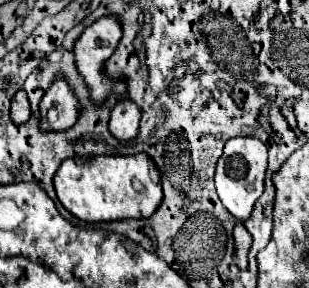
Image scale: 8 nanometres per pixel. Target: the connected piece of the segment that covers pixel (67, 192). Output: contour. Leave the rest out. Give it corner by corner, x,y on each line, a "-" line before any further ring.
100,155
66,159
54,175
54,189
60,203
78,219
88,223
148,219
162,203
162,187
150,179
150,157
138,155

